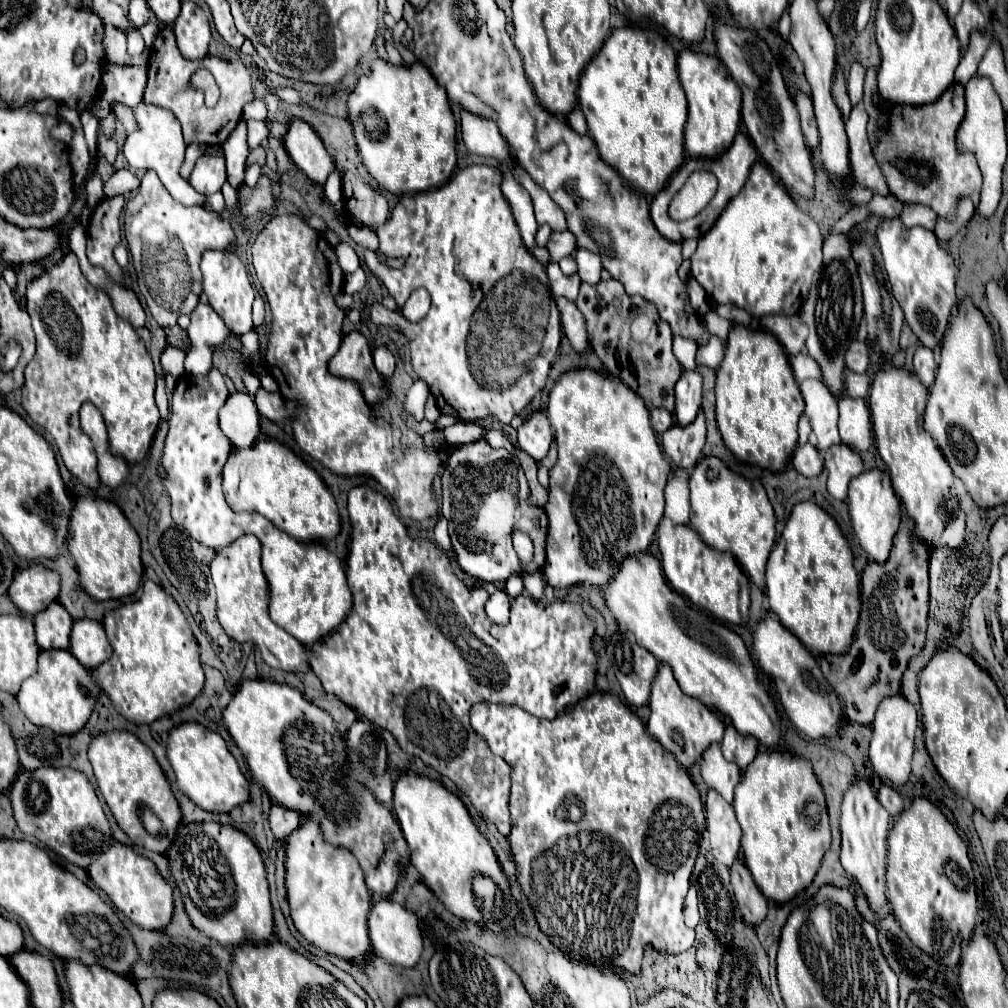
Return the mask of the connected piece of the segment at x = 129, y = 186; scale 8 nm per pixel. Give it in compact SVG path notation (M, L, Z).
M117 170L105 184L103 184L103 192L105 196L117 196L117 194L127 194L139 188L139 178L129 172L129 170Z

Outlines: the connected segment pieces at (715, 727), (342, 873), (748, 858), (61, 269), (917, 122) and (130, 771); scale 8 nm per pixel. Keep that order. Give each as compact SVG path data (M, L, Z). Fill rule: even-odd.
M665 664L659 666L659 672L653 680L649 708L651 716L647 720L647 732L655 740L659 740L679 760L679 764L695 764L713 742L721 742L723 738L725 724L721 722L721 718L701 706L697 698L689 698L687 694L683 694L673 678L673 672Z
M311 820L301 822L297 832L285 842L287 852L287 896L291 918L297 932L327 954L355 962L371 950L367 932L367 916L371 910L371 894L365 886L361 866L345 848L327 844L319 826Z
M759 752L757 758L743 772L741 782L735 786L733 808L737 822L741 826L741 850L743 862L749 868L757 888L765 898L775 902L789 902L797 894L801 894L819 870L823 854L829 850L831 832L827 820L827 806L823 789L814 773L809 760L783 754L783 752Z
M73 252L65 254L65 258L55 268L27 286L27 312L33 322L37 352L25 368L27 402L23 408L33 422L37 422L55 438L67 470L81 484L97 490L99 474L95 468L93 442L79 426L79 408L85 402L93 402L99 408L107 426L111 454L129 460L129 464L143 460L161 420L159 408L155 404L155 370L151 356L145 348L145 342L137 336L135 328L115 314L109 296L101 288L89 284Z
M957 82L951 84L941 94L941 98L931 106L893 106L893 104L881 102L881 110L887 118L885 138L881 138L873 150L877 152L879 160L883 160L879 162L879 168L893 196L897 196L901 202L921 202L929 206L937 216L945 216L949 220L953 220L955 206L961 196L967 194L973 198L975 204L979 202L979 190L983 179L977 160L975 156L963 156L957 150L957 142L955 142L955 134L965 112L965 96L963 96L961 84ZM887 154L903 158L903 162L917 160L925 164L927 168L933 170L935 180L925 186L909 182L909 178L905 178L899 168L891 166L891 162L887 160Z
M105 732L93 740L89 760L99 790L119 828L137 846L159 854L167 852L181 826L181 810L153 752L131 732Z

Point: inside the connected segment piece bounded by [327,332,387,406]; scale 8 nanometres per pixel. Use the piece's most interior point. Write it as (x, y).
(353, 360)

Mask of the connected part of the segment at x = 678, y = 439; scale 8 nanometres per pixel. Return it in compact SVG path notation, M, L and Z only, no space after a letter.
M699 410L697 418L687 424L687 426L677 426L669 428L663 438L663 450L669 456L669 460L679 466L679 468L689 468L695 466L697 458L701 456L701 448L705 444L705 414Z

